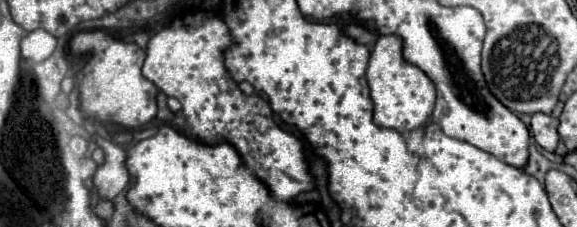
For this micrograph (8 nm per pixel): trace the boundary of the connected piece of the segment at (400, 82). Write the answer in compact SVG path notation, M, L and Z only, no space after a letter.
M395 34L379 36L367 66L367 82L371 88L371 100L375 106L375 122L383 128L397 132L409 132L427 122L435 106L435 86L431 78L421 68L401 68L405 66L403 58L403 40Z

